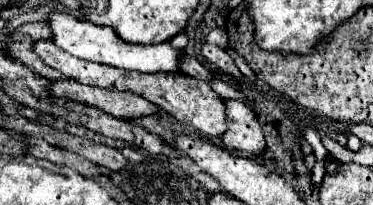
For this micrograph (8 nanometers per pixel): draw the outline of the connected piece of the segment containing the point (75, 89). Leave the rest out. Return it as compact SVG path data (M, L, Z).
M74 79L54 81L50 93L54 93L56 97L100 107L122 119L138 119L138 117L150 117L158 113L158 107L152 105L150 101L144 101L144 97L138 97L132 93L118 93L112 89L80 85Z

